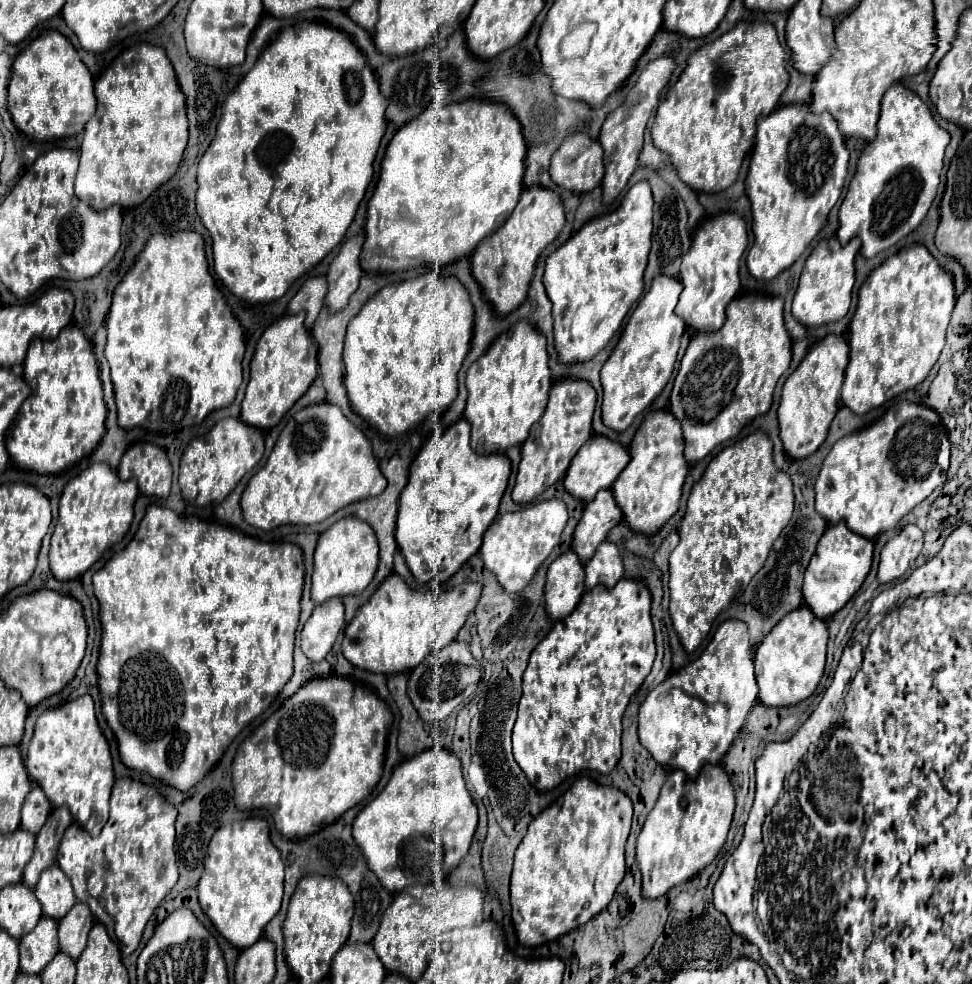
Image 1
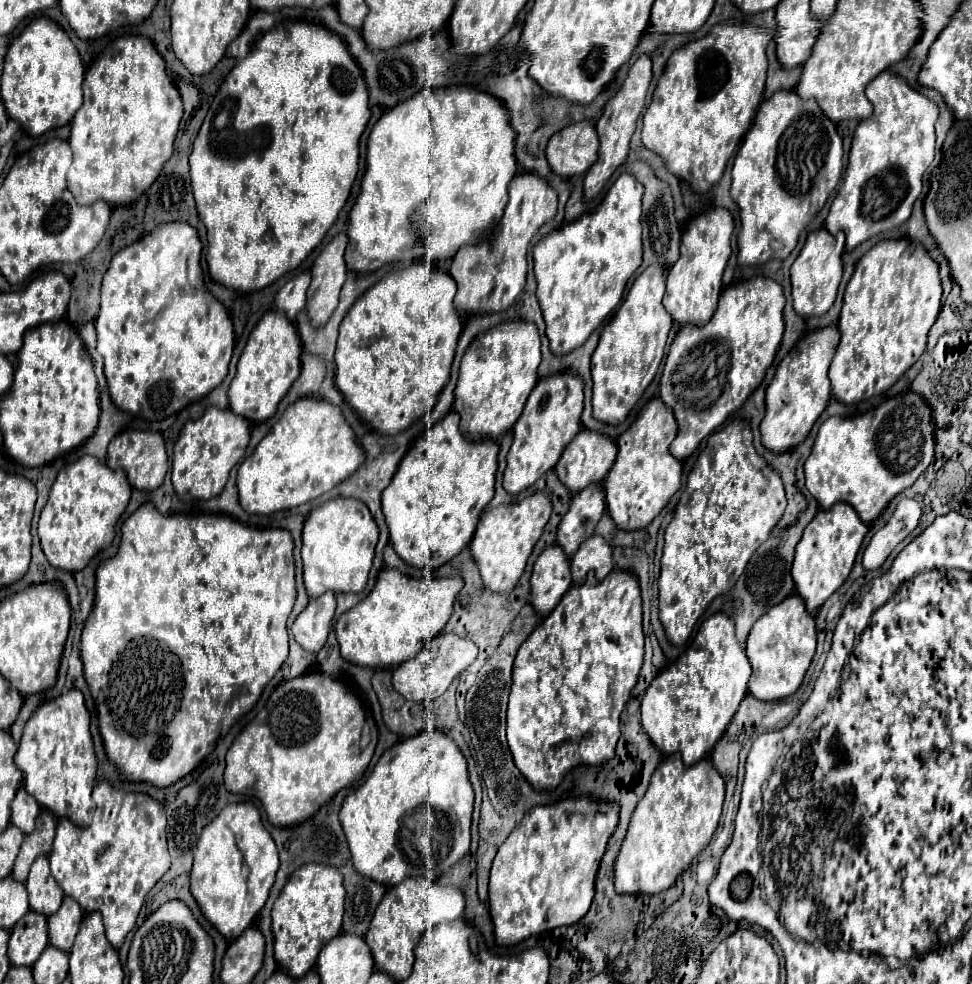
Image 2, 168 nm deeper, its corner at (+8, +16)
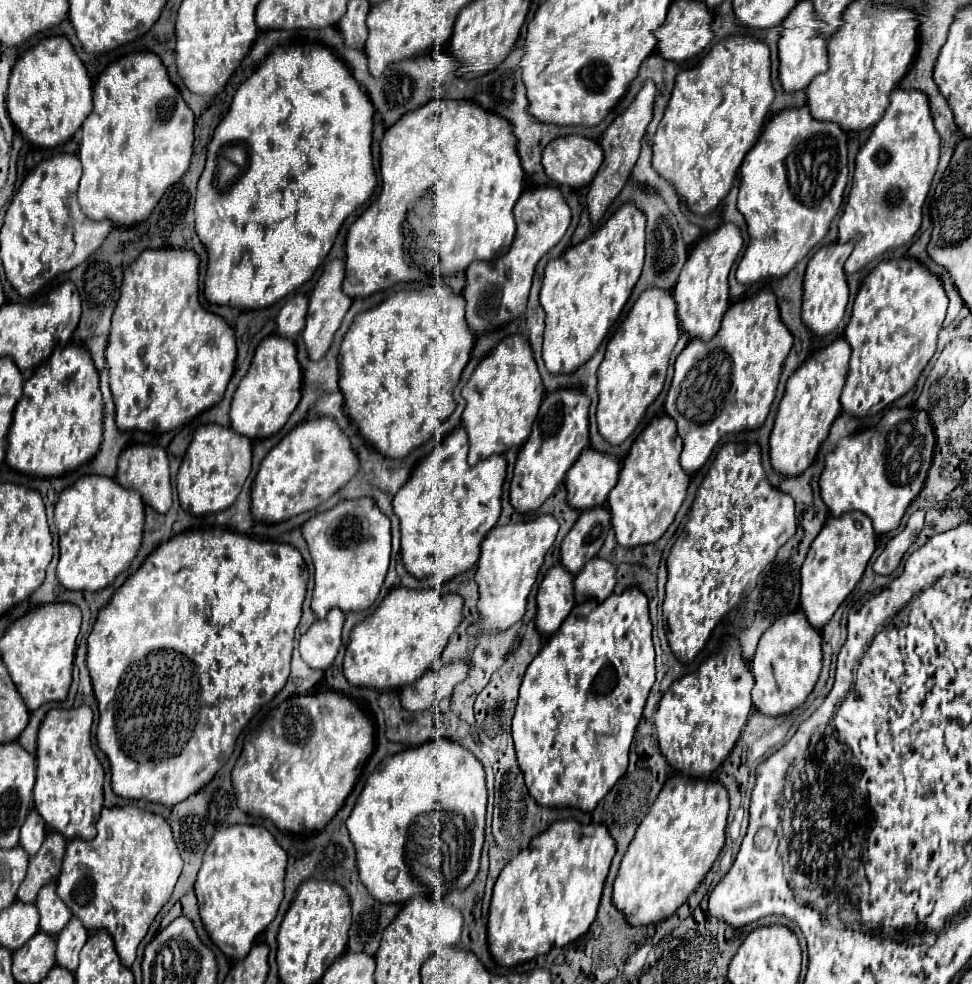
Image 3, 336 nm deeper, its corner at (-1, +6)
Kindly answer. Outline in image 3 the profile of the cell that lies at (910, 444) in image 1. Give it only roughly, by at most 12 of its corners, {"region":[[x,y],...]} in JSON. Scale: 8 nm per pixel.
{"region":[[892,408],[838,440],[820,496],[900,526],[934,456],[928,414]]}

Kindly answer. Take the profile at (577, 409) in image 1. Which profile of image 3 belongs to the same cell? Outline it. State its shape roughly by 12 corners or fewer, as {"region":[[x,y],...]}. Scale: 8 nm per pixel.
{"region":[[544,396],[510,482],[516,512],[540,508],[588,446],[590,398]]}

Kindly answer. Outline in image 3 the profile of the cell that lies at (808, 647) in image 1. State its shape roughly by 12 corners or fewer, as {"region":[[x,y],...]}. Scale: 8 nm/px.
{"region":[[802,610],[760,638],[752,702],[766,716],[804,704],[822,636]]}

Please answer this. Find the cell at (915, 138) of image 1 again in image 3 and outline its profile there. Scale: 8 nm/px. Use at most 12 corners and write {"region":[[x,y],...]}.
{"region":[[896,88],[860,148],[838,242],[846,274],[906,244],[942,140]]}

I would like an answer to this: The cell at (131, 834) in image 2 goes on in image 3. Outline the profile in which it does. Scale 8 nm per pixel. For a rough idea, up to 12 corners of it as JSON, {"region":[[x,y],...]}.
{"region":[[102,808],[58,896],[132,966],[182,858],[162,816]]}

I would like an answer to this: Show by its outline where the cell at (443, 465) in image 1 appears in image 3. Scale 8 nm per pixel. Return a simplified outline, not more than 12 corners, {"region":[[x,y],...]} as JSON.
{"region":[[458,426],[394,496],[400,554],[440,584],[500,516],[506,458]]}

